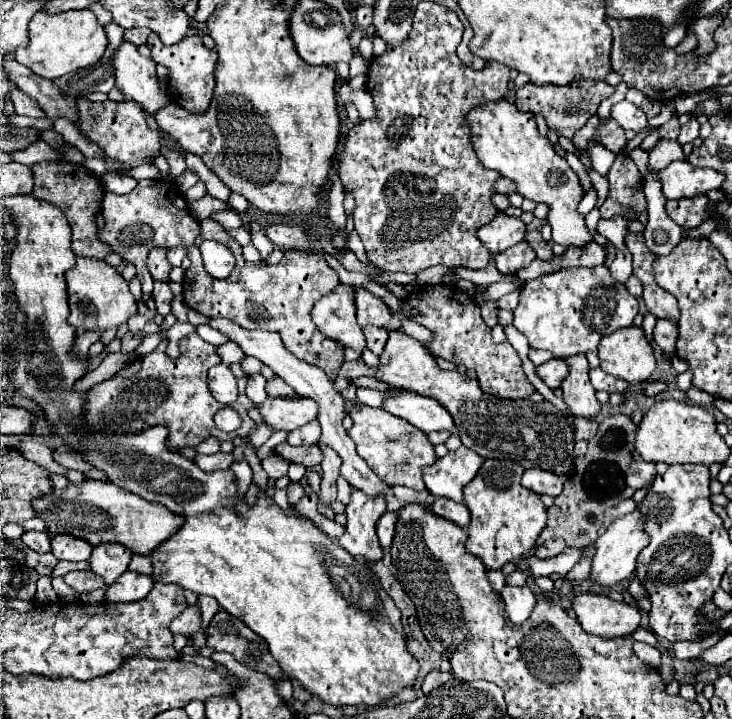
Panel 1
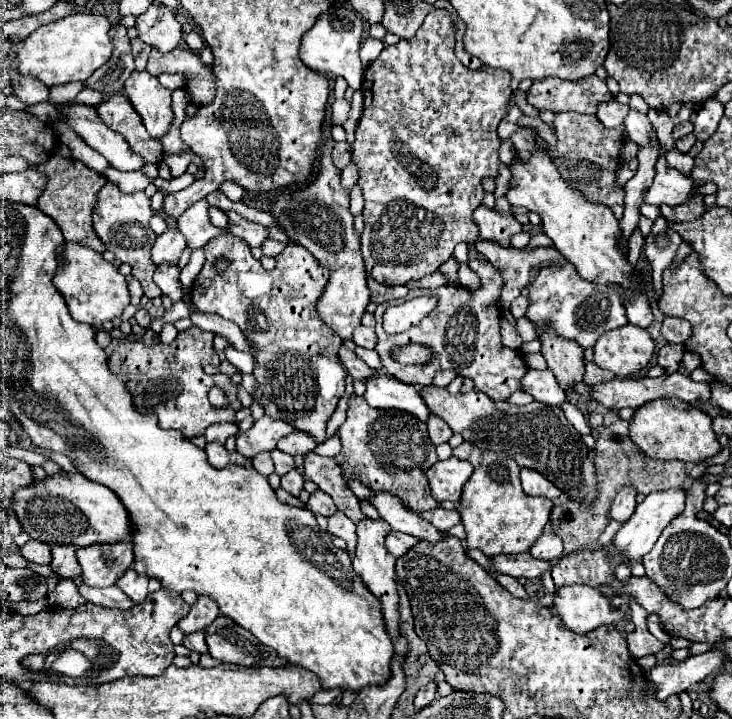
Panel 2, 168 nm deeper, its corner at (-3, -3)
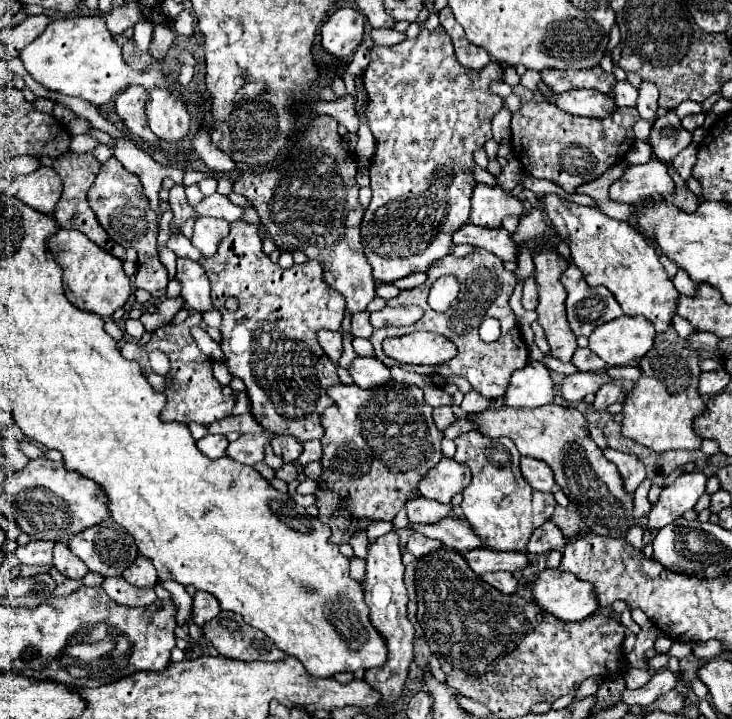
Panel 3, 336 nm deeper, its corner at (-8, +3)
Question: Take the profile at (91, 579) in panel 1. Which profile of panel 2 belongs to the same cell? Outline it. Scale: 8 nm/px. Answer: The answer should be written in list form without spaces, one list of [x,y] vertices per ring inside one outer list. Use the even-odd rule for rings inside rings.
[[[79,584],[79,594],[91,602],[91,604],[99,604],[99,606],[107,606],[107,608],[131,608],[135,606],[117,586],[109,586],[109,588],[93,588],[87,584]]]

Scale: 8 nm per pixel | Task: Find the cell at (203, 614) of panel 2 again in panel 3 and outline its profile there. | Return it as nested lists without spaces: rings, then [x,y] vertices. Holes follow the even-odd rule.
[[[196,592],[194,602],[192,602],[192,612],[194,612],[194,622],[198,626],[204,626],[208,620],[218,616],[220,606],[218,606],[218,600],[212,594]]]

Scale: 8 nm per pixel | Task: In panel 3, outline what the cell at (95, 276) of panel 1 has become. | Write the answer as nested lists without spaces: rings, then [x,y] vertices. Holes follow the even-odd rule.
[[[60,228],[48,240],[48,250],[52,252],[52,256],[64,272],[64,292],[76,308],[108,318],[130,298],[130,280],[122,270],[122,262],[106,250],[102,250],[100,246],[96,246],[92,240],[88,240],[82,232]]]

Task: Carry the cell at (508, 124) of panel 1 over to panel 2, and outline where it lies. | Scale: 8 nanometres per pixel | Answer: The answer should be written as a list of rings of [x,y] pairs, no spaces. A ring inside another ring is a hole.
[[[535,148],[529,160],[517,160],[511,164],[511,180],[507,190],[507,200],[511,206],[523,206],[541,216],[543,232],[553,240],[555,248],[577,268],[577,272],[595,284],[619,284],[623,290],[637,290],[637,296],[625,304],[627,320],[641,328],[647,328],[653,322],[651,306],[647,296],[641,290],[639,274],[627,262],[627,258],[617,248],[617,236],[621,234],[619,222],[605,204],[593,204],[581,196],[575,188],[571,188],[565,180],[561,180],[553,158]]]

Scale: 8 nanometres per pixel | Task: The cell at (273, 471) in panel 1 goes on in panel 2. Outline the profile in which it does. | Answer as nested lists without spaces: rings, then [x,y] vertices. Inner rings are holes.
[[[277,448],[271,452],[271,458],[273,458],[273,464],[275,464],[275,472],[279,476],[287,474],[293,468],[293,456],[289,456],[289,454],[285,454],[285,452],[277,450]]]

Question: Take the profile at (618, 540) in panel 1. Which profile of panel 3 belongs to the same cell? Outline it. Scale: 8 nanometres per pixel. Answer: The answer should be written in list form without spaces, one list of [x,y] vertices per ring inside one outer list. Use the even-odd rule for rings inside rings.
[[[704,472],[680,474],[674,484],[662,488],[658,502],[646,516],[648,530],[660,530],[680,518],[686,510],[692,510],[698,498],[704,494],[708,476]]]

